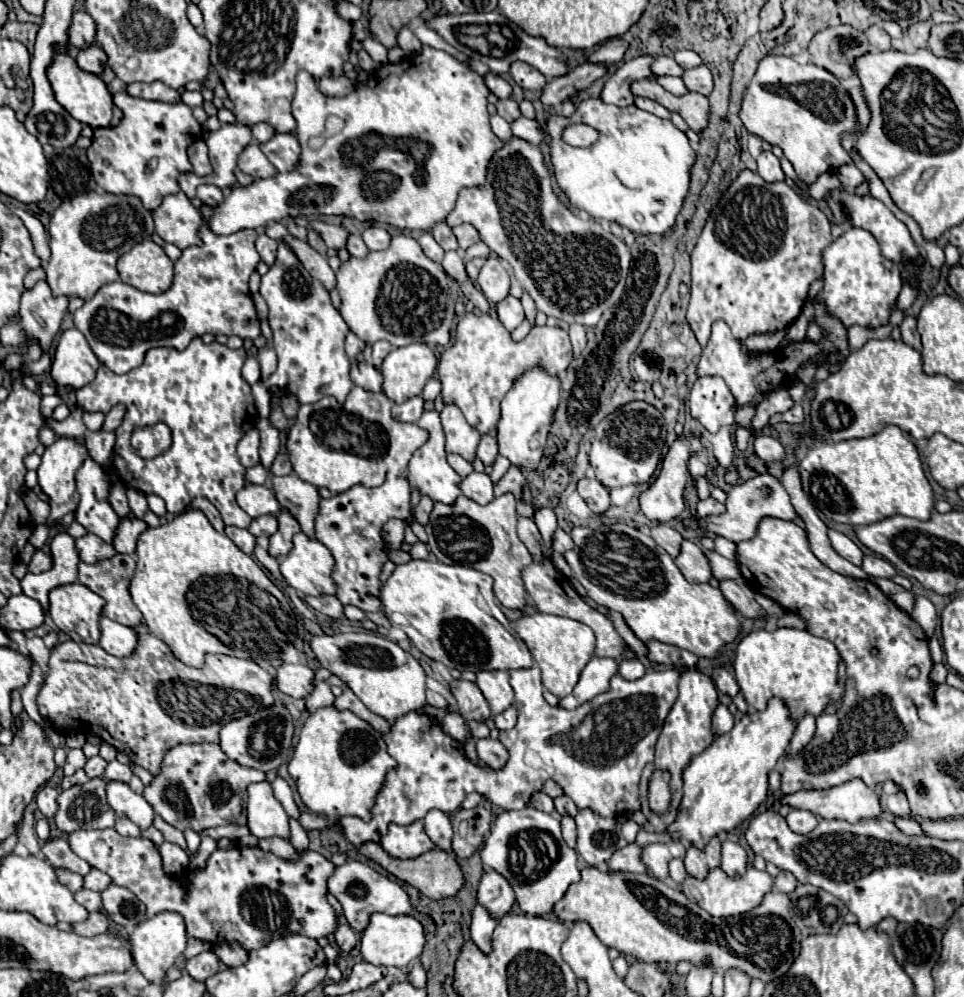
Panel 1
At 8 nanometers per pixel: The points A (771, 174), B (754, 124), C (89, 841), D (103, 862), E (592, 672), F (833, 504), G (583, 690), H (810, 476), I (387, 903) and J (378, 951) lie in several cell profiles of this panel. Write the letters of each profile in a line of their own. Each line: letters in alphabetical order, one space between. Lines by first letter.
A
B
C D
E G
F H
I
J

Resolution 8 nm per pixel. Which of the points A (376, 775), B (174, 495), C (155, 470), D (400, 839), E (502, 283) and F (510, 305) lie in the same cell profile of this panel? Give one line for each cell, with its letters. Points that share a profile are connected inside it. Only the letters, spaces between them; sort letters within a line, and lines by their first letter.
A
B C
D
E
F

